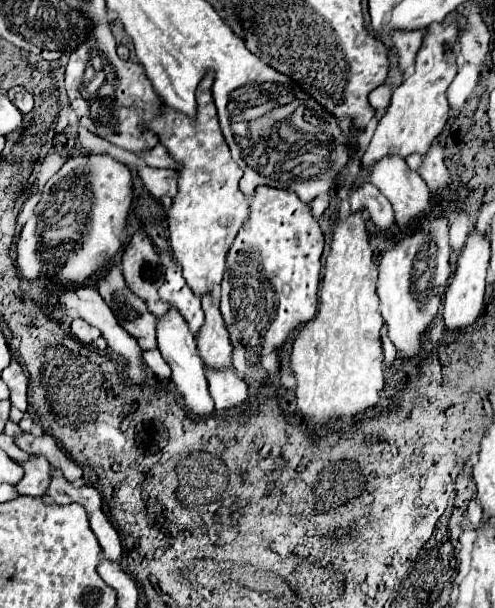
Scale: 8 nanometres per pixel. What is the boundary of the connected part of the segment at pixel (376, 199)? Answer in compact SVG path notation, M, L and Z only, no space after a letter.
M364 183L356 191L350 189L348 201L350 201L352 213L362 211L364 217L370 219L378 231L388 231L394 227L394 223L396 223L394 211L392 211L388 199L372 183Z

